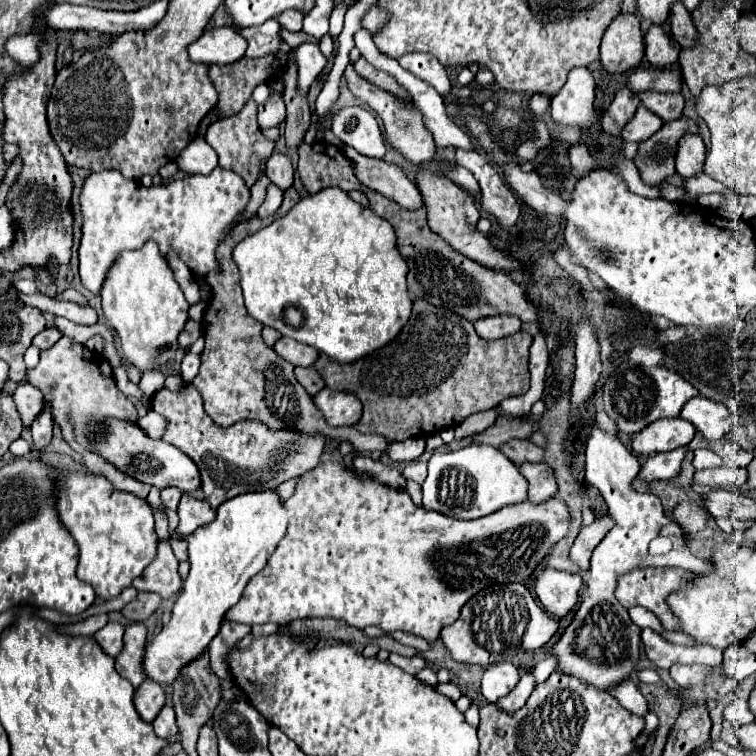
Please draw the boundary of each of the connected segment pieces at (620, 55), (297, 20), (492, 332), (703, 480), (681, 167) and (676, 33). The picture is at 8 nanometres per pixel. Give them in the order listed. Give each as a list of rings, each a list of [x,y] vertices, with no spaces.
[[[618,15],[606,29],[600,45],[600,59],[608,73],[636,69],[644,57],[644,35],[636,15]]]
[[[284,11],[276,17],[276,21],[282,25],[282,29],[288,29],[292,33],[302,29],[302,13],[298,11]]]
[[[498,315],[498,317],[484,317],[484,319],[478,319],[474,323],[476,327],[476,333],[486,339],[486,341],[494,341],[494,339],[502,339],[502,337],[508,337],[512,333],[516,333],[520,329],[522,321],[518,317],[512,317],[512,315]]]
[[[720,467],[720,469],[702,469],[696,471],[694,475],[694,483],[702,485],[702,487],[718,487],[718,489],[728,489],[732,485],[744,485],[748,479],[748,471],[746,467],[740,469],[728,469],[728,467]]]
[[[686,133],[678,141],[678,153],[676,153],[676,171],[684,179],[700,173],[704,169],[706,159],[706,147],[702,143],[700,135]]]
[[[676,1],[674,7],[670,9],[670,27],[672,27],[672,37],[676,43],[682,47],[692,47],[698,39],[696,27],[692,23],[692,17],[688,9],[682,5],[682,1]]]

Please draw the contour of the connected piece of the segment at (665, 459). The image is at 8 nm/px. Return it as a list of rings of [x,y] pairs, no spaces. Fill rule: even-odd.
[[[678,447],[674,451],[666,451],[666,453],[656,453],[650,455],[648,461],[642,465],[638,479],[652,483],[652,481],[668,481],[680,475],[680,463],[686,455],[688,447]]]

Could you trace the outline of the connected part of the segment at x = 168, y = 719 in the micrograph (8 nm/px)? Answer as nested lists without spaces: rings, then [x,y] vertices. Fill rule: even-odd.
[[[168,705],[158,713],[158,717],[154,719],[152,725],[154,725],[154,731],[156,731],[156,735],[158,735],[160,739],[168,739],[170,735],[178,733],[176,717],[174,717],[174,709],[168,707]]]

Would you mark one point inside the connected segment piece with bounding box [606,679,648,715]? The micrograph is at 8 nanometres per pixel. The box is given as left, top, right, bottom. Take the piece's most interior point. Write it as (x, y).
(625, 691)

